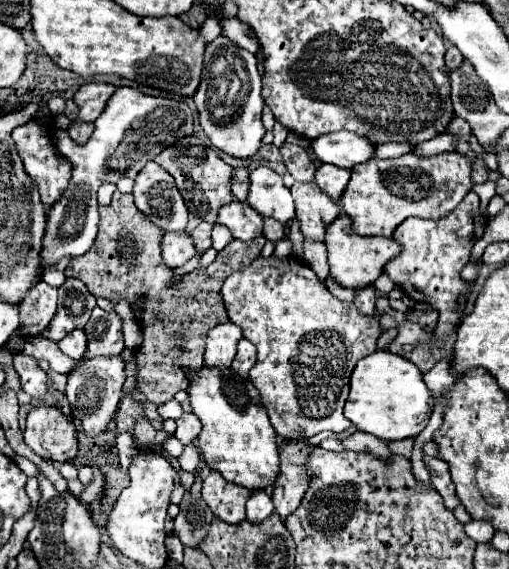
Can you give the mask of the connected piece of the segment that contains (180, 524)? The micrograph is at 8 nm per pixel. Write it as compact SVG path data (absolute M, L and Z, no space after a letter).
M181 473L181 485L185 487L185 497L179 503L179 515L175 517L175 533L181 537L181 543L185 547L195 547L201 537L209 531L209 525L213 521L213 513L207 507L203 499L195 499L189 495L189 489L193 485L193 473Z

